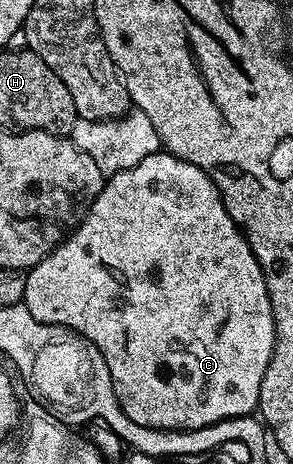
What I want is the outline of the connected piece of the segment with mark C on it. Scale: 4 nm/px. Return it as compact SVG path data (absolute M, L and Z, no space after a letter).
M159 153L144 157L140 165L124 169L109 176L102 184L102 191L90 207L90 212L82 218L77 228L59 243L57 249L48 253L35 267L25 272L26 288L22 294L24 305L32 317L41 323L51 323L57 327L72 329L82 335L104 357L108 373L112 377L112 389L120 409L136 425L154 427L156 430L190 431L212 426L228 418L249 416L257 408L260 397L260 381L264 381L264 369L274 352L274 314L270 304L270 294L266 288L266 278L248 245L242 228L238 227L228 213L222 194L206 172L183 159L169 153Z

